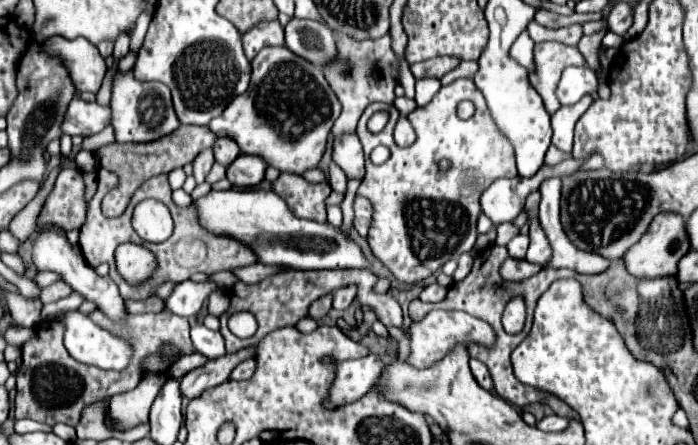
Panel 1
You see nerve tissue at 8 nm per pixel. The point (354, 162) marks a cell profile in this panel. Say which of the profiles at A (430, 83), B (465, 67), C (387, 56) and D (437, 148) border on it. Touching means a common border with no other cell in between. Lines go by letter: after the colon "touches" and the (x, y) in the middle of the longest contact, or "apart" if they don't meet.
A: apart
B: apart
C: touches (345, 134)
D: touches (364, 155)

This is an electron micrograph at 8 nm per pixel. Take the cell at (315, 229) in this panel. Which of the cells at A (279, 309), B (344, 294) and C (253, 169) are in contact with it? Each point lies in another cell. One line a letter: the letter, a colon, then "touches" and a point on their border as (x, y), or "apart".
A: touches (327, 268)
B: apart
C: touches (244, 187)

